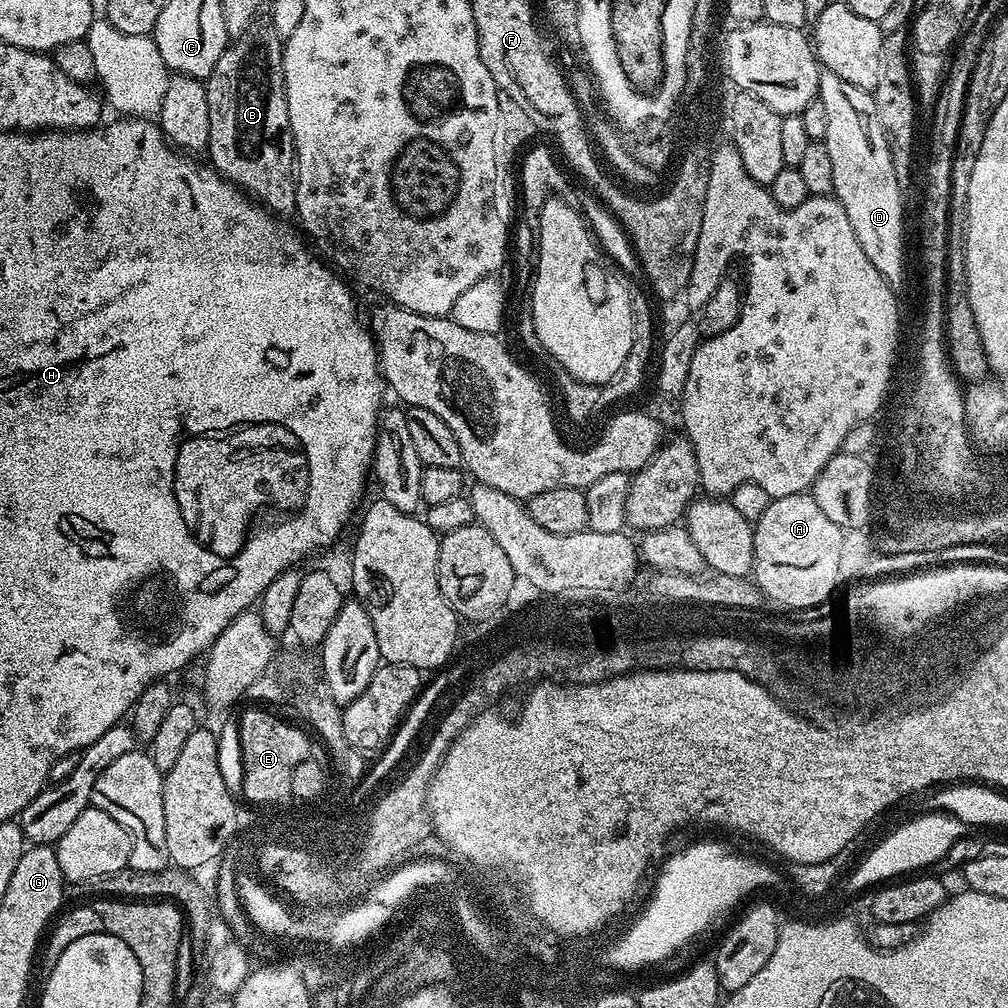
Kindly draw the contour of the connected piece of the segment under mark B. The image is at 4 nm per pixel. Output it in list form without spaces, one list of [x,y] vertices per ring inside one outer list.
[[[271,26],[253,27],[229,43],[227,50],[218,58],[214,70],[206,81],[210,106],[210,138],[206,149],[211,167],[229,184],[236,185],[257,204],[263,204],[269,212],[280,218],[292,216],[296,210],[296,147],[290,130],[290,114],[286,110],[284,93],[284,50],[281,37]]]

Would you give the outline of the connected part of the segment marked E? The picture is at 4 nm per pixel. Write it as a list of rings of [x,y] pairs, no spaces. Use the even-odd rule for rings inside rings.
[[[248,707],[252,708],[246,709],[238,716],[242,766],[244,767],[242,796],[243,799],[248,799],[249,805],[256,806],[260,800],[268,803],[269,800],[280,800],[280,796],[288,796],[288,776],[294,774],[298,762],[309,759],[309,733],[303,727],[300,729],[295,728],[292,724],[287,724],[282,717],[275,716],[275,714],[280,714],[267,707]]]

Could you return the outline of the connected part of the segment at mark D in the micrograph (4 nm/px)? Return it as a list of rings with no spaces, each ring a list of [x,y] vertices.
[[[821,71],[818,98],[822,106],[826,106],[826,134],[823,141],[826,150],[830,150],[830,163],[834,165],[834,198],[842,210],[846,210],[846,218],[850,218],[854,235],[866,253],[866,258],[870,258],[874,270],[882,274],[886,283],[899,286],[904,280],[905,193],[891,181],[888,139],[878,118],[878,106],[874,106],[872,93],[858,86],[850,86],[846,78],[838,78],[838,74],[833,72]]]

